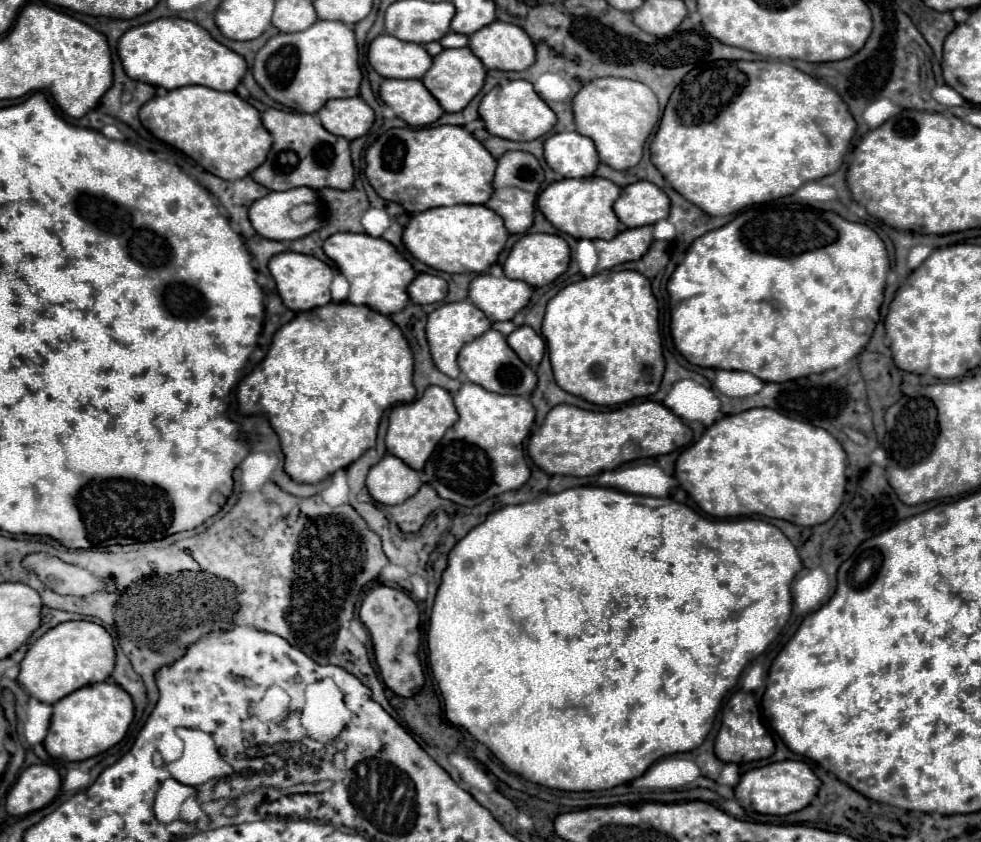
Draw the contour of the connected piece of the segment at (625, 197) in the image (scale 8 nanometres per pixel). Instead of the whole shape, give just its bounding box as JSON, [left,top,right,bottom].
[613,180,669,228]

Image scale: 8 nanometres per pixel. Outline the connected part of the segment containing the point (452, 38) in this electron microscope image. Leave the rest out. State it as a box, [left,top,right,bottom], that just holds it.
[439,32,467,48]

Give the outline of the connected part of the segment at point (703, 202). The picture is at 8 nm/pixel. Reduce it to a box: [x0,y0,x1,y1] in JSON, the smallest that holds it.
[651,60,855,216]

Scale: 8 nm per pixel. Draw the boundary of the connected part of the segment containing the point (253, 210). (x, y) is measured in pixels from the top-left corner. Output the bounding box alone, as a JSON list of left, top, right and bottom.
[249,188,323,240]

